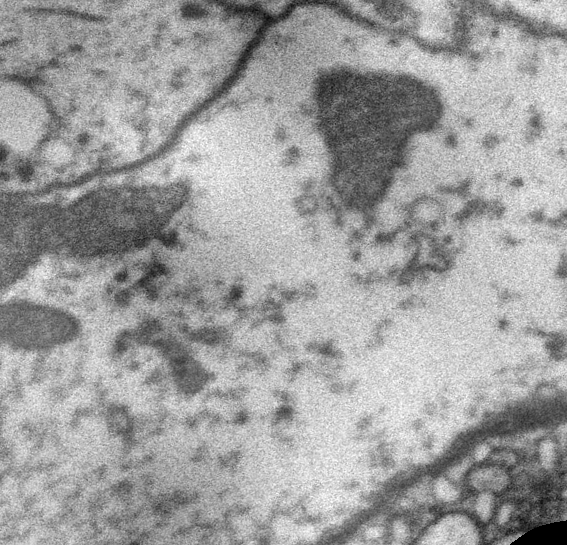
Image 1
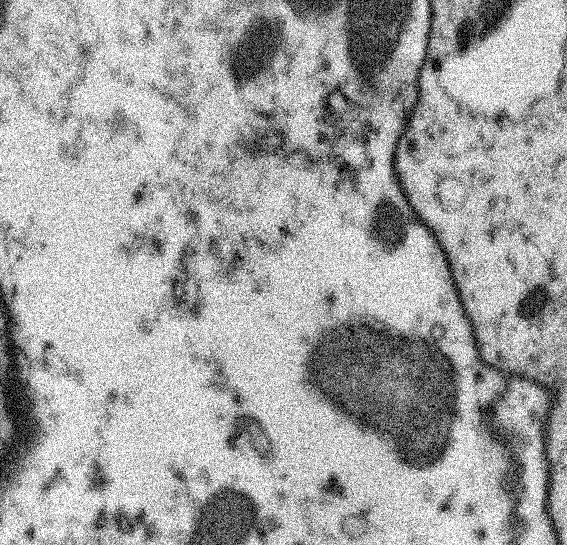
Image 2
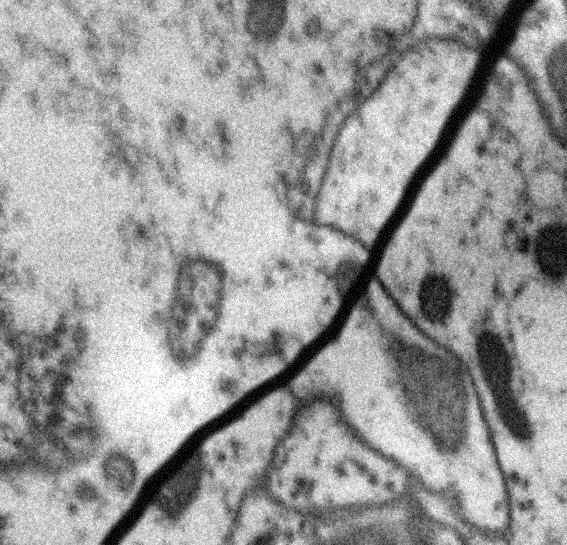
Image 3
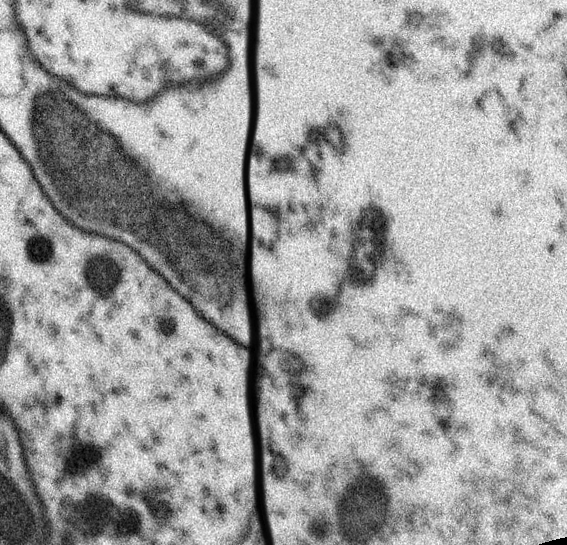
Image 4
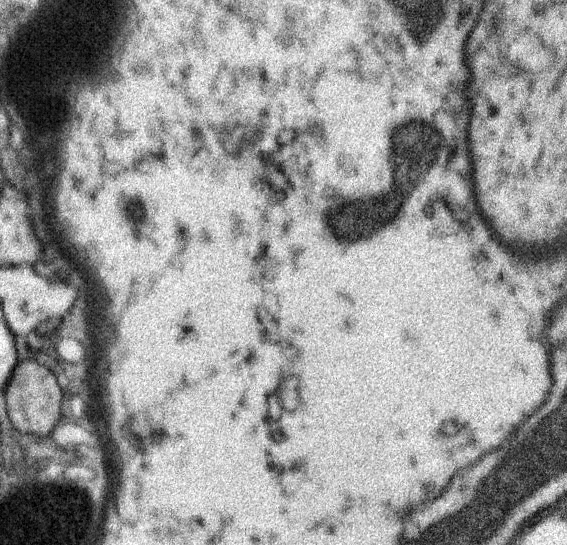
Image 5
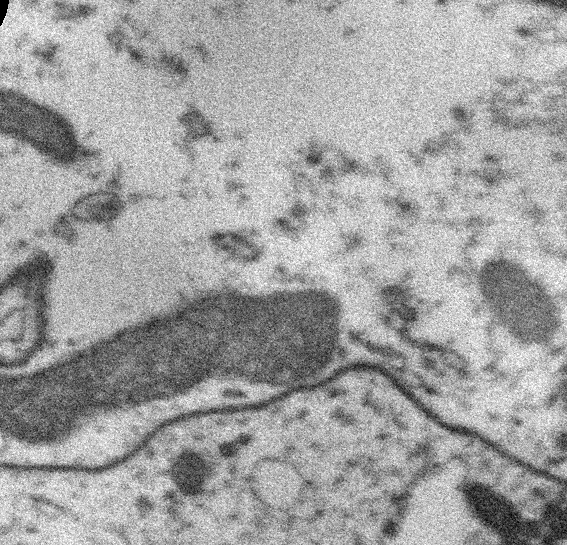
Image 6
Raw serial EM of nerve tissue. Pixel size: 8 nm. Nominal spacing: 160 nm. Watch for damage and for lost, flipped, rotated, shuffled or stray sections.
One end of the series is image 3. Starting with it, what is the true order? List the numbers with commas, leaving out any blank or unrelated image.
3, 4, 6, 2, 1, 5

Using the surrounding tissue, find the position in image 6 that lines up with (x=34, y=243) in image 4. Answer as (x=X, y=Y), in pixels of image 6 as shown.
(x=135, y=487)

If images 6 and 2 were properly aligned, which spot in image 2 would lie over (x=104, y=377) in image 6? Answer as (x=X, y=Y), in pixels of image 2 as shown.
(x=425, y=425)

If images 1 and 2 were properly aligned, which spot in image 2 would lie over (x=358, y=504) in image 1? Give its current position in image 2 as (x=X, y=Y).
(x=40, y=267)

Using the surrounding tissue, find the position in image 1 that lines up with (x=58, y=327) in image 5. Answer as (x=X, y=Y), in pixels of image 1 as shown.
(x=409, y=468)

